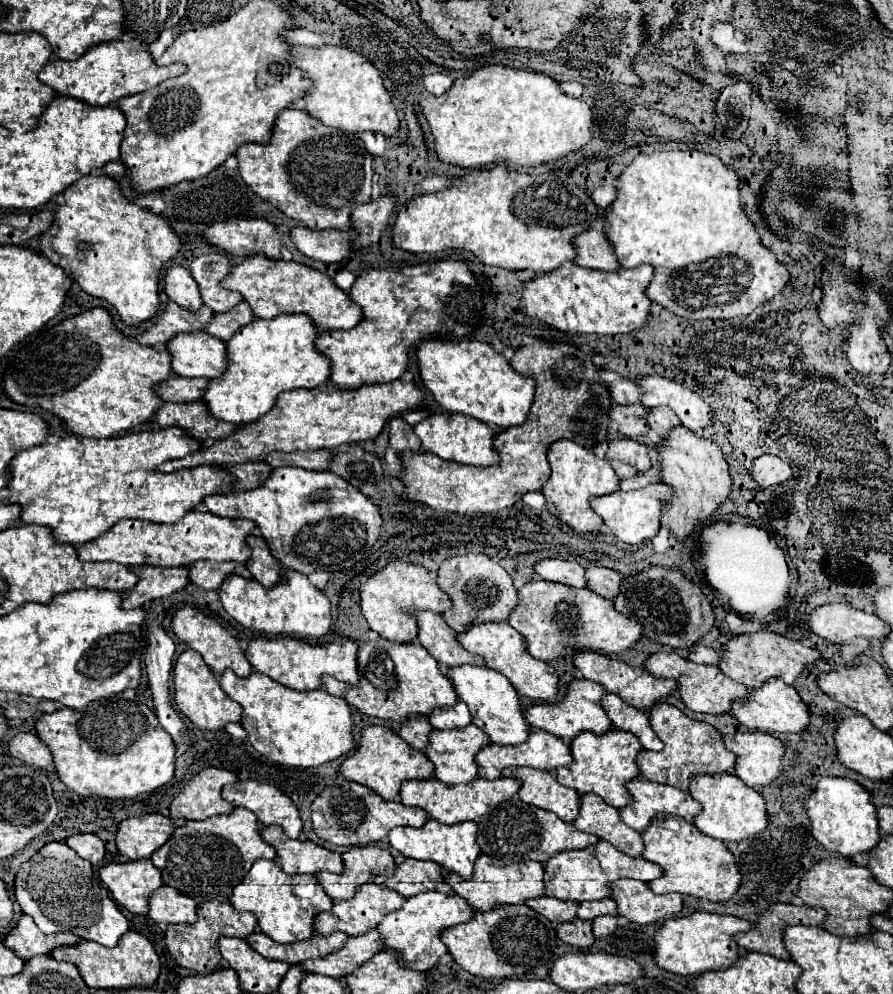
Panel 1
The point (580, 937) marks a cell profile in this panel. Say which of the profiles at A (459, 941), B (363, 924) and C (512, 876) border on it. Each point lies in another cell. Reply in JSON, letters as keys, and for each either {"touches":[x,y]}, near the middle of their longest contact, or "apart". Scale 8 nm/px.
{"A":{"touches":[556,933]},"B":"apart","C":"apart"}

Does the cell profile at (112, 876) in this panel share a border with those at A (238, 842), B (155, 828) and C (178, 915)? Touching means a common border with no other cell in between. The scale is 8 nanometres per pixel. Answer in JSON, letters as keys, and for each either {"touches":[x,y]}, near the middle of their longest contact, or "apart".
{"A":{"touches":[158,870]},"B":{"touches":[139,858]},"C":{"touches":[150,896]}}

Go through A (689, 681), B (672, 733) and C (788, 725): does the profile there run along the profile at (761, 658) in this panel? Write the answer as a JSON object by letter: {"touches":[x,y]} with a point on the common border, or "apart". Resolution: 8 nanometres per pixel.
{"A":{"touches":[731,678]},"B":"apart","C":{"touches":[769,679]}}

